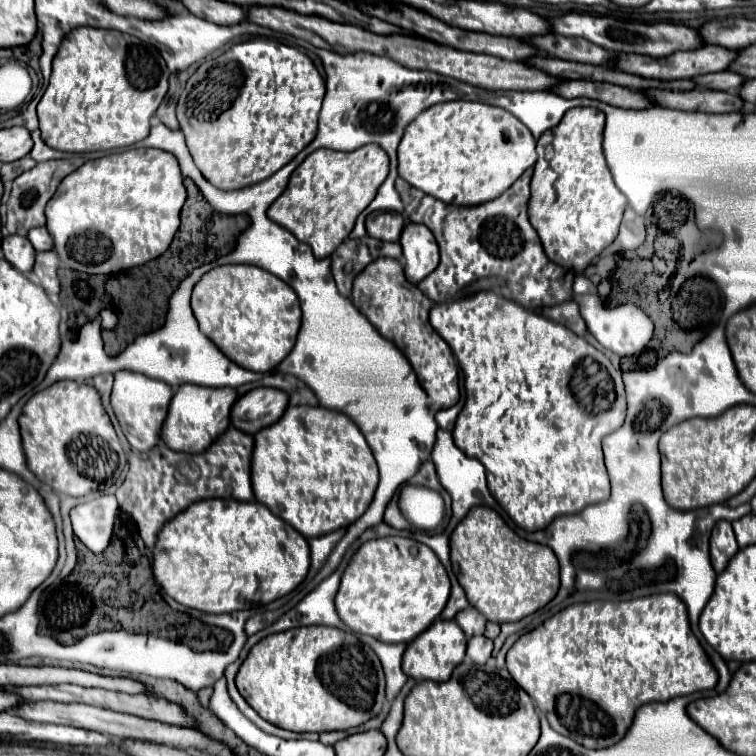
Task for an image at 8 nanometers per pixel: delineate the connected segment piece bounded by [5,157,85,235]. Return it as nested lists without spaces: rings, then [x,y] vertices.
[[[69,157],[69,159],[59,159],[59,161],[45,161],[45,163],[37,163],[33,169],[21,173],[15,181],[13,181],[13,189],[11,189],[11,197],[7,201],[7,231],[9,233],[17,233],[17,235],[27,235],[29,229],[33,227],[43,227],[45,221],[45,205],[47,201],[55,195],[59,183],[73,173],[75,169],[79,169],[85,163],[83,157]]]

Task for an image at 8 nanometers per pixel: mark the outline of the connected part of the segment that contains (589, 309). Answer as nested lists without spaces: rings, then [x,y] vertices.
[[[577,295],[577,301],[581,301],[581,315],[583,315],[591,335],[603,347],[611,349],[613,353],[617,353],[621,357],[639,355],[639,353],[643,353],[643,349],[651,341],[651,337],[653,337],[653,321],[637,305],[629,303],[629,305],[605,309],[597,295]]]

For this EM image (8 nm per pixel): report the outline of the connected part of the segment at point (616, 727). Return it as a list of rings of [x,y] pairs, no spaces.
[[[669,593],[621,603],[591,601],[571,605],[547,619],[541,627],[521,635],[507,653],[507,669],[515,683],[525,689],[535,705],[547,715],[549,725],[557,733],[589,749],[603,749],[619,743],[641,705],[713,689],[719,681],[709,655],[689,627],[685,603]]]

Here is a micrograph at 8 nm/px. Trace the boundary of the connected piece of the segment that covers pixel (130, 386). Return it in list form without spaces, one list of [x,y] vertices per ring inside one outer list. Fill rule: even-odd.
[[[129,371],[115,373],[111,405],[123,429],[123,435],[127,437],[133,449],[147,453],[157,445],[157,441],[161,439],[161,427],[167,417],[171,397],[173,397],[173,389],[163,381],[157,381],[139,373],[129,373]]]

